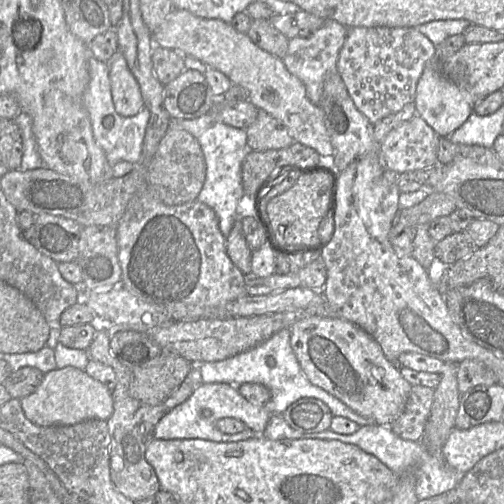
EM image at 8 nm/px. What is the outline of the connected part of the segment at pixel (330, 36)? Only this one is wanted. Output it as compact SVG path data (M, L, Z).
M325 20L323 25L310 35L288 41L288 51L282 61L287 70L303 82L307 97L314 104L320 103L326 77L338 72L337 61L347 33L346 26L334 20Z

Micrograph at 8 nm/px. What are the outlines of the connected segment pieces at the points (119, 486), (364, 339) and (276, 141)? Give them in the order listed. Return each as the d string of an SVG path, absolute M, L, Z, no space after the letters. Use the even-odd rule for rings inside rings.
M96 331L87 349L90 359L103 363L114 369L117 384L112 391L114 411L107 424L110 434L110 477L114 487L125 497L137 502L154 497L160 491L158 477L145 457L149 443L155 438L154 428L168 412L163 403L157 405L144 404L129 393L133 371L122 365L110 350L111 337L107 331Z
M312 316L296 322L289 330L292 350L311 384L330 393L376 425L389 426L403 412L412 385L402 377L397 363L390 362L380 345L363 329L343 318Z
M258 110L256 120L246 128L246 133L248 147L254 151L288 148L294 142L286 127L264 110Z

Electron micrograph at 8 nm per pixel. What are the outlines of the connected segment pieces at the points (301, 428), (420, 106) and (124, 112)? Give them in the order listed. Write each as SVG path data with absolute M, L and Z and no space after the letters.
M302 398L291 404L281 415L298 432L317 433L330 430L334 417L328 406L315 398Z
M436 52L425 65L416 85L414 100L416 115L420 116L439 136L449 137L474 111L470 94L448 80L440 71L440 57Z
M118 50L106 63L116 112L124 117L136 115L144 103L139 84L130 71L124 55Z

